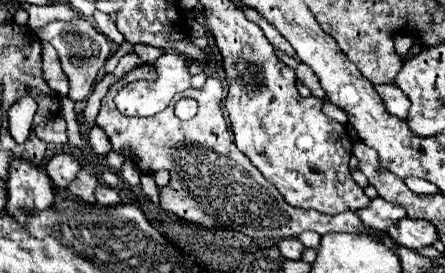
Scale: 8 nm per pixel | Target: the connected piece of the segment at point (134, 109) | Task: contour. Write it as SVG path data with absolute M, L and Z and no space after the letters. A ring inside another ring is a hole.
M166 52L164 56L160 56L154 63L154 67L158 72L158 78L156 82L146 82L146 80L138 80L138 82L132 82L132 84L126 84L118 96L114 98L118 110L122 114L128 114L128 116L152 116L160 110L166 108L172 98L176 95L176 92L182 92L186 88L190 88L190 74L186 70L186 58L182 54L172 54L172 52ZM170 60L170 64L166 64ZM162 62L162 66L158 64Z

